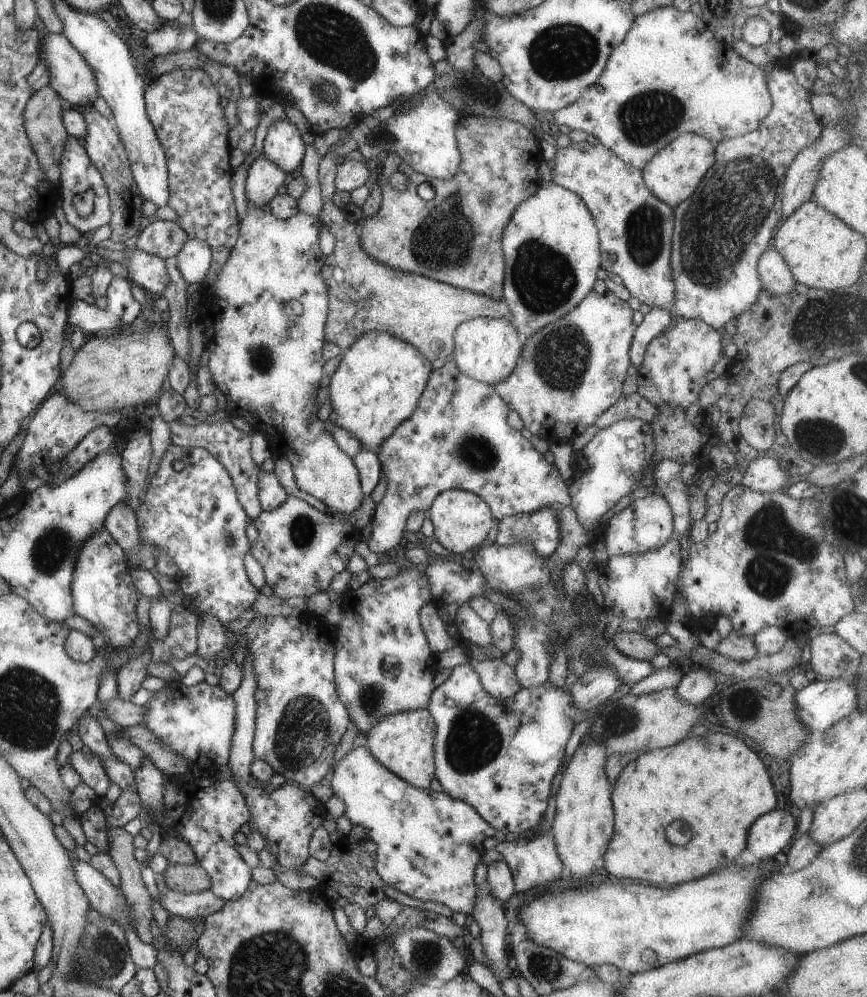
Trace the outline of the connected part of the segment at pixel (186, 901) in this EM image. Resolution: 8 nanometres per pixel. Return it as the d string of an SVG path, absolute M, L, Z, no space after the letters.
M166 888L159 895L159 901L170 916L192 921L195 921L195 916L205 917L224 905L224 900L215 896L211 889L182 893Z

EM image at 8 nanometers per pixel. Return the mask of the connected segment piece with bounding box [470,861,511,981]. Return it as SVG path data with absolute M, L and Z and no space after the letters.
M479 861L474 868L476 897L470 914L480 928L479 938L486 963L498 981L511 976L507 968L507 956L503 951L507 921L503 917L501 903L491 894L486 881L486 866Z

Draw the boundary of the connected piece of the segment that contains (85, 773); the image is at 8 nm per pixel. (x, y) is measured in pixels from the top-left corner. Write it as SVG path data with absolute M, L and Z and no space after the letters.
M80 751L72 752L67 761L73 770L79 774L81 781L93 790L96 796L104 796L109 790L110 780L105 773L101 758L95 754L81 754Z

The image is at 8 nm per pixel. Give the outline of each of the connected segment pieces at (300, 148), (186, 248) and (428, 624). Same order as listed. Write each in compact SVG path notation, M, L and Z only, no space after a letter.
M287 118L276 120L268 128L262 144L264 159L280 167L289 178L299 169L306 147L299 129L300 126L291 124Z
M188 238L175 257L177 270L188 285L201 283L209 273L210 246L202 240Z
M431 600L426 602L418 612L422 631L434 655L449 650L454 645L461 646L462 643L462 639L452 630L451 624L444 623L437 615L438 606L437 602Z

